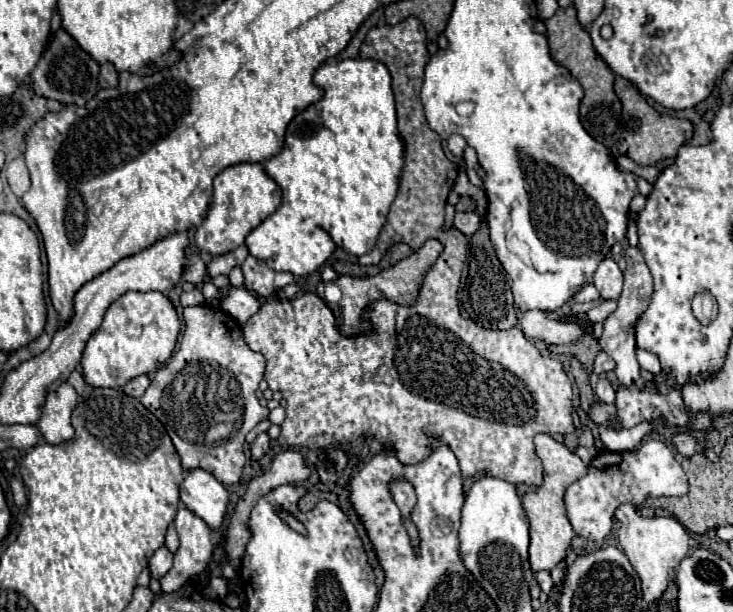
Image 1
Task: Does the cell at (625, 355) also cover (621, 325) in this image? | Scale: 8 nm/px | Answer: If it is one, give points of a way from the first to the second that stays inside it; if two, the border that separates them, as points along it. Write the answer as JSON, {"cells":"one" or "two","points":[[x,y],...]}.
{"cells":"one","points":[[630,341]]}

